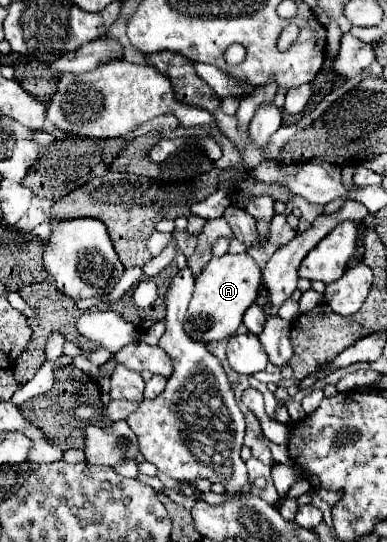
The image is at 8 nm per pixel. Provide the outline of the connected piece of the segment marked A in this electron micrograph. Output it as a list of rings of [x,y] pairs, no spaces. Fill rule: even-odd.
[[[226,253],[222,257],[212,257],[196,277],[194,295],[186,313],[188,335],[202,343],[230,339],[242,323],[246,309],[256,301],[260,279],[260,267],[248,253]]]

